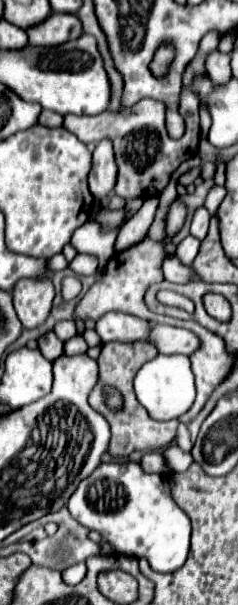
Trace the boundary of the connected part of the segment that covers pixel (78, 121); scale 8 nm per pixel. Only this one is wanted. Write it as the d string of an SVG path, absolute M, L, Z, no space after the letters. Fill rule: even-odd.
M208 31L198 47L196 57L192 59L182 75L182 88L178 111L186 121L186 131L180 139L172 139L166 131L166 107L156 99L142 99L132 107L120 107L116 111L104 111L100 115L66 115L64 127L74 133L82 143L98 143L100 139L112 139L116 165L118 165L118 181L114 191L124 199L132 197L152 197L158 195L170 181L172 173L180 167L182 161L198 155L200 143L200 99L191 89L196 76L208 75L206 57L218 47L220 35L218 31Z

